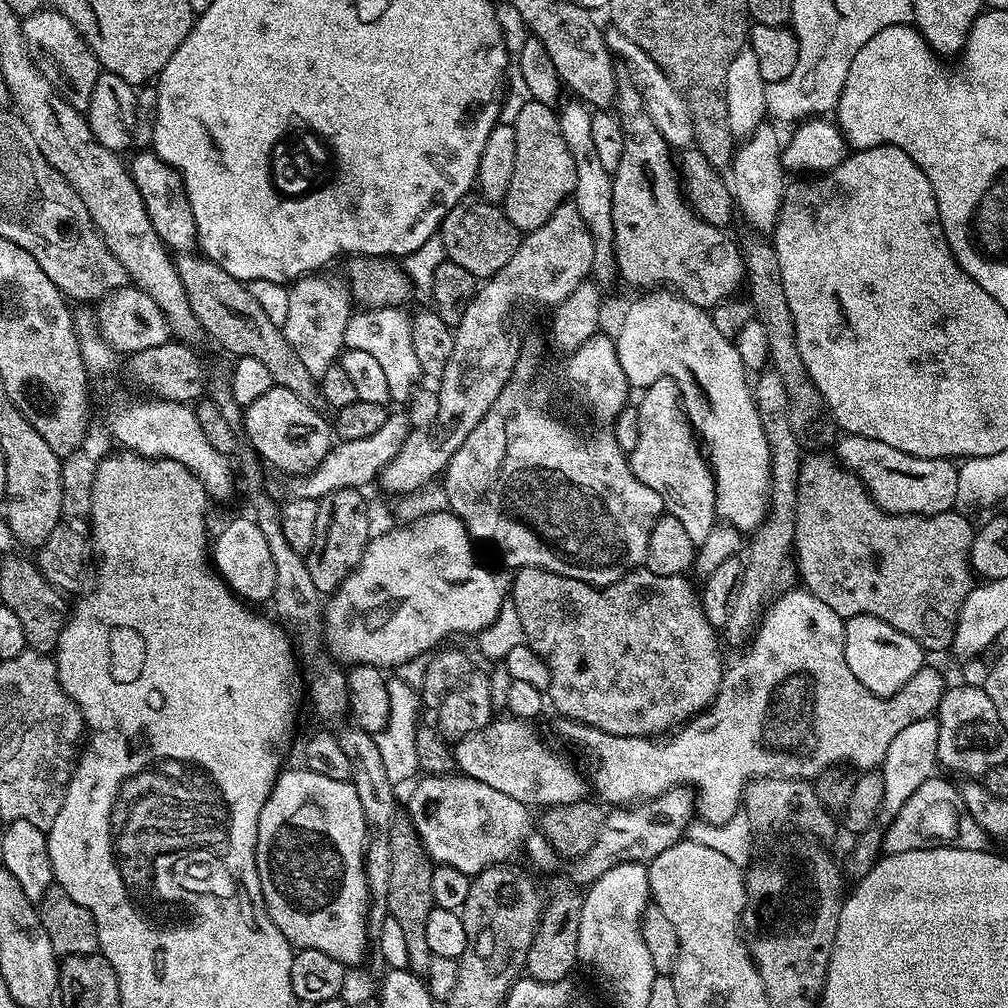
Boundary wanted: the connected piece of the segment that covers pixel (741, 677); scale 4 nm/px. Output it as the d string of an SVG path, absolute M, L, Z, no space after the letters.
M807 590L799 591L784 592L767 605L747 645L748 653L729 672L727 669L723 673L720 688L711 704L705 711L685 720L671 734L663 738L619 736L588 724L578 724L574 720L561 723L561 734L573 740L586 755L592 756L590 784L596 787L595 795L605 805L632 806L661 796L670 788L687 786L689 789L696 788L694 808L699 819L724 826L736 811L741 811L744 788L751 780L761 776L785 776L791 780L812 782L820 778L815 776L847 760L856 770L879 769L886 758L891 739L905 726L910 726L910 722L933 715L939 709L946 683L943 674L931 666L919 668L893 696L876 696L866 690L866 686L850 674L850 666L846 666L846 621L834 614L822 598L814 598L814 594Z

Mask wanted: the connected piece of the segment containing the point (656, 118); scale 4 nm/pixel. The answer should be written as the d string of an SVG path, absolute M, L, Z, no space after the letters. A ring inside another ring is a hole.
M609 27L603 35L609 53L615 54L617 57L620 55L624 59L624 64L628 67L629 74L632 75L631 83L639 90L644 108L650 114L654 126L662 134L664 141L668 143L669 149L683 150L693 147L692 119L688 113L686 102L680 97L680 91L666 78L666 74L662 74L662 70L654 62L654 58L650 58L650 54L646 54L646 50L634 46L634 42L630 42L630 38L626 38L626 34L622 34L616 28Z

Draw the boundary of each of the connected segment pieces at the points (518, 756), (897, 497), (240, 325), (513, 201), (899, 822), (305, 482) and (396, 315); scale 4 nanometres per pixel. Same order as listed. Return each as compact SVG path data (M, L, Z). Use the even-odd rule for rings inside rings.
M500 718L493 719L491 724L487 724L482 730L474 730L474 734L466 734L461 740L455 741L454 744L454 764L455 767L459 769L461 773L465 776L469 776L470 778L474 778L478 782L486 782L486 786L494 786L494 790L502 790L502 794L510 794L510 798L514 798L518 802L522 802L523 804L531 805L533 803L532 800L537 800L540 803L540 806L551 806L553 804L569 804L570 802L578 802L584 795L584 784L586 788L586 780L579 776L578 773L575 772L574 769L571 768L570 765L567 764L566 761L561 760L560 757L555 756L554 753L551 752L550 749L547 748L544 744L539 744L538 741L532 737L532 727L533 725L526 720L518 720L515 718L503 718L504 720L500 720Z
M847 434L839 437L835 448L840 463L863 480L872 500L884 512L893 512L899 516L933 516L939 512L953 511L957 503L957 465L951 459L918 458L902 450L894 450L894 446L878 442L878 438Z
M184 252L180 257L177 255L174 263L178 278L182 280L182 286L186 290L190 310L194 310L201 329L207 335L209 332L226 351L233 352L233 357L258 358L258 362L262 362L266 370L270 370L273 385L290 390L290 394L298 394L302 402L315 405L321 399L317 377L312 376L299 361L298 354L294 354L294 346L286 342L283 327L270 322L245 281L226 274L222 266L218 266L207 256L193 252Z
M528 100L511 125L515 143L514 172L502 207L506 218L514 222L521 234L527 234L538 230L538 226L545 224L550 214L575 193L574 158L570 158L570 150L566 150L566 138L562 138L558 115L552 106Z
M935 775L922 782L922 786L918 786L918 790L910 794L906 806L902 806L902 810L893 818L892 823L883 829L882 848L885 853L905 852L933 846L966 850L985 847L986 834L968 813L968 807L960 797L959 787L948 780L940 779L939 775Z
M393 411L388 420L378 430L378 434L370 434L370 438L358 438L357 440L340 440L333 443L331 450L318 462L318 466L312 472L297 475L290 490L292 496L301 496L319 501L323 496L331 492L337 492L343 488L363 489L363 484L368 484L379 477L380 471L391 462L398 454L398 450L404 445L404 440L410 434L410 421L403 411Z
M389 306L386 308L369 308L367 310L353 311L350 322L346 326L346 334L344 335L344 343L347 347L354 350L363 350L365 354L370 354L382 366L382 371L386 374L386 383L390 386L390 394L393 398L411 397L412 389L417 387L418 381L421 379L422 373L420 363L418 362L418 354L414 354L414 338L412 337L412 321L409 313L404 313L405 309L400 306Z

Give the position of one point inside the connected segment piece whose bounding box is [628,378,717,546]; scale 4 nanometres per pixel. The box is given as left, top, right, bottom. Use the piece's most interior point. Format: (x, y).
(664, 457)

